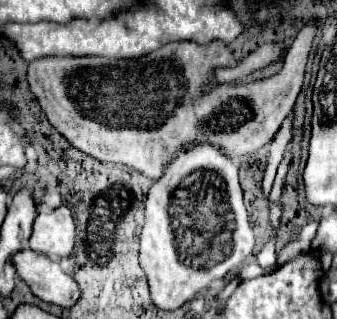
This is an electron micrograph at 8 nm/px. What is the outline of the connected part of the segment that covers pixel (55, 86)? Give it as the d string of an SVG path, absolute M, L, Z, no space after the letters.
M308 21L300 29L278 75L250 83L214 87L206 95L202 95L202 87L206 85L206 79L210 79L210 71L214 67L232 67L236 63L232 51L222 41L210 41L206 45L198 45L194 41L172 41L138 59L102 59L90 55L40 57L28 63L28 83L50 125L58 129L58 133L62 133L76 149L100 161L122 163L138 169L150 179L158 179L166 167L166 161L174 159L178 149L188 141L218 143L234 161L268 145L284 117L294 109L316 33L316 21Z

